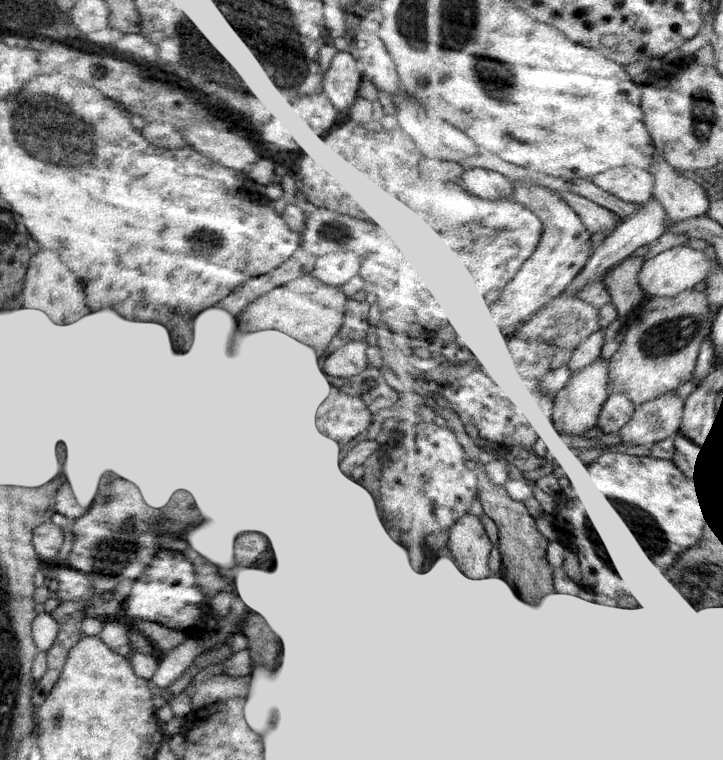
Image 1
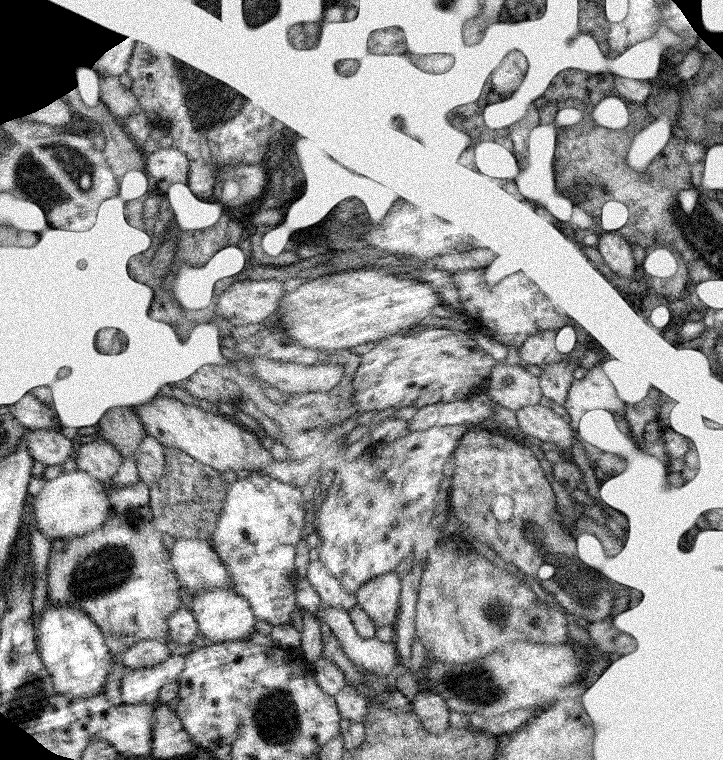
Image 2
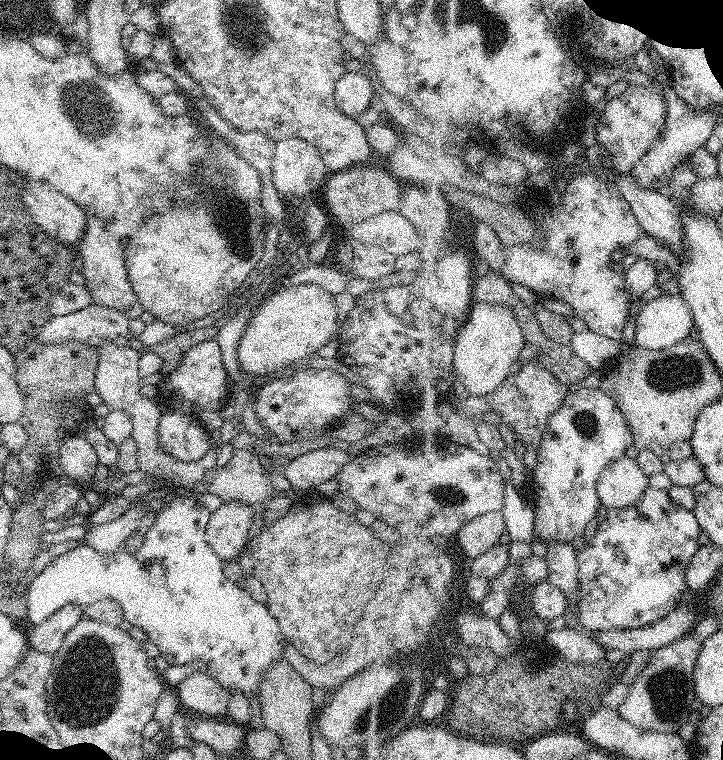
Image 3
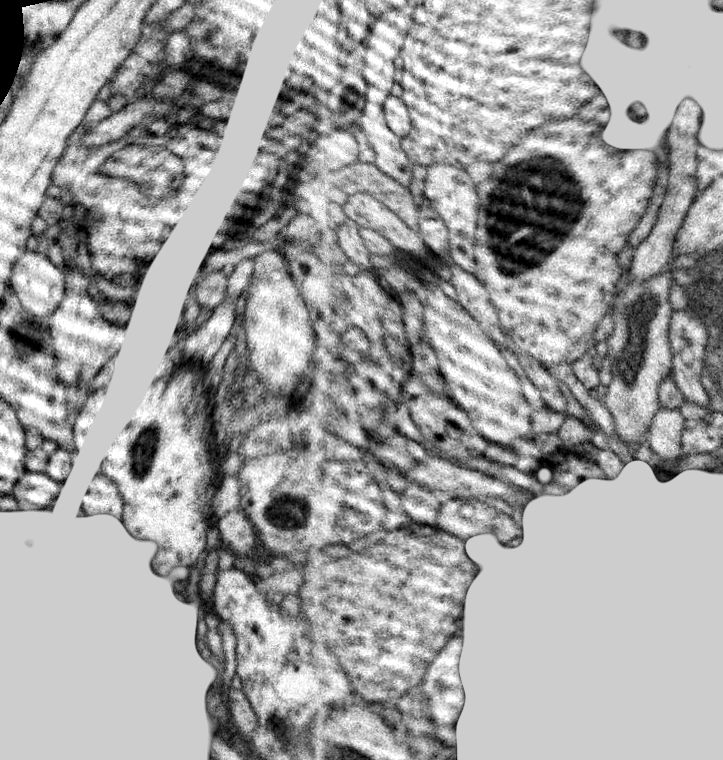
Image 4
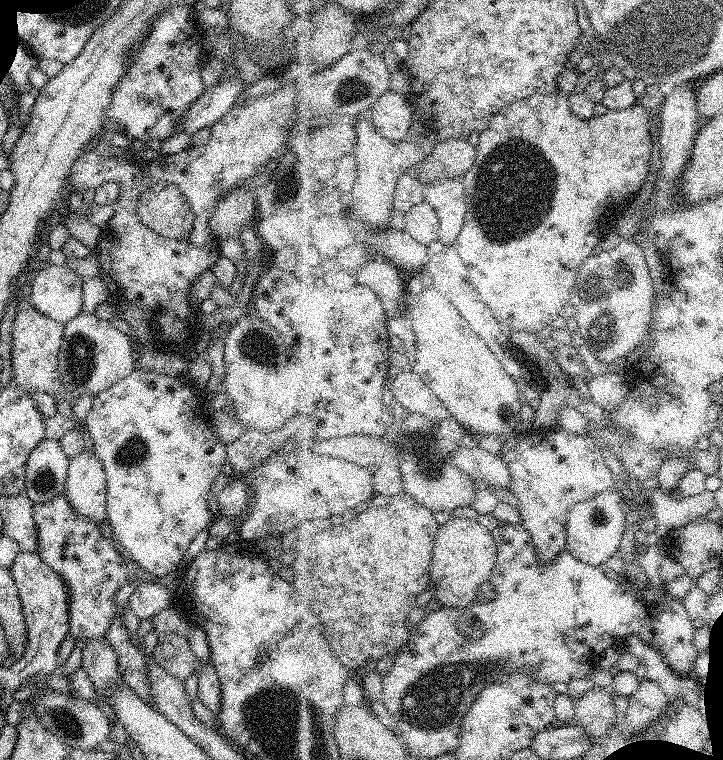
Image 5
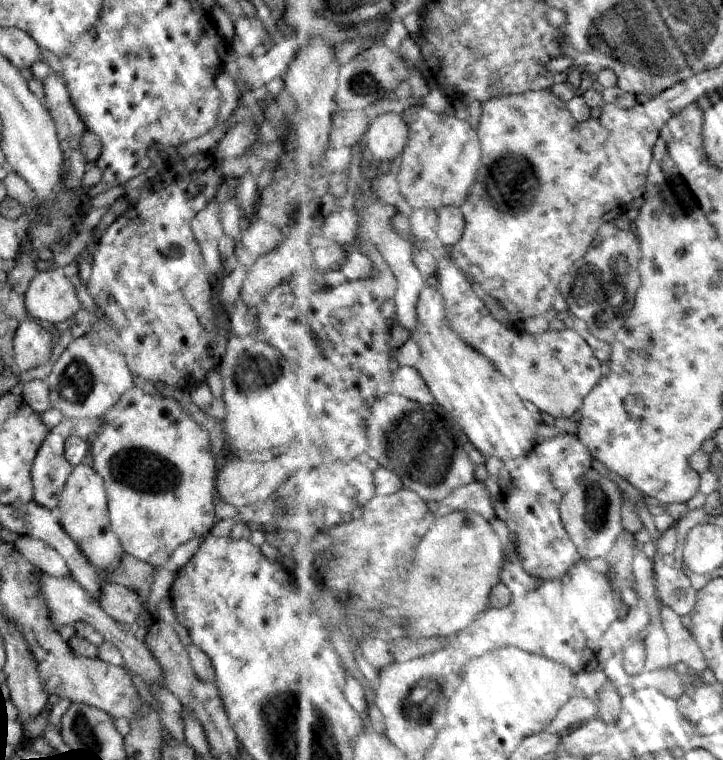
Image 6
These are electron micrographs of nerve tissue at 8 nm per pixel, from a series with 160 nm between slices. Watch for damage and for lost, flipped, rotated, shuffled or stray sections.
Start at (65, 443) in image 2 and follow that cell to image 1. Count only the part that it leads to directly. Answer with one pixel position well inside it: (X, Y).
(685, 200)

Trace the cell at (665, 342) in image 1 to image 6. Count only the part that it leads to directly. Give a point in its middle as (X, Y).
(32, 344)

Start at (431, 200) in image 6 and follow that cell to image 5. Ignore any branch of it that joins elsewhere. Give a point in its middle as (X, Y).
(454, 158)

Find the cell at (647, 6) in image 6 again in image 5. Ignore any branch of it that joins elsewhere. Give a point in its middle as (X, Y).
(652, 3)

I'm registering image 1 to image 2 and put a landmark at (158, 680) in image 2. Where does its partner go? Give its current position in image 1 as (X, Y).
(669, 436)

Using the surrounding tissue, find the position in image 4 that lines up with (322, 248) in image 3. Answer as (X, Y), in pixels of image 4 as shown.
(425, 251)

